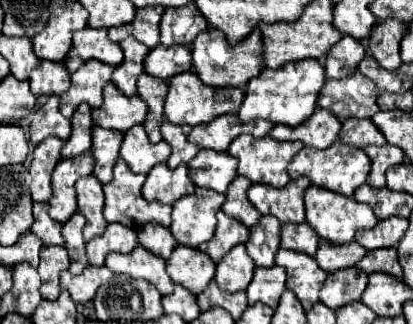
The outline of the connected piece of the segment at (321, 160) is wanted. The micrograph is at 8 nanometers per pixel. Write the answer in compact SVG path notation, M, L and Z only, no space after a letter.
M336 141L334 145L330 145L328 149L322 149L322 151L320 149L312 149L312 147L304 147L302 151L298 151L292 157L292 163L288 165L288 175L292 179L298 179L298 177L306 175L306 177L312 179L314 185L330 189L334 193L340 193L344 197L352 197L354 195L354 191L366 181L368 171L370 171L370 159L364 153L364 149L348 147L348 145L340 143L340 141Z

